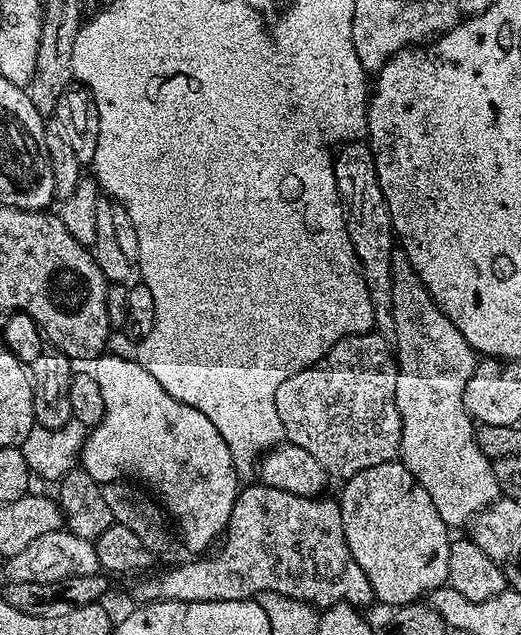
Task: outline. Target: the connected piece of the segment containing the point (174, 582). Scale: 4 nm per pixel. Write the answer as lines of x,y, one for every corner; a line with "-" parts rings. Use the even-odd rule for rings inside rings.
244,485
240,489
239,496
233,504
233,512
229,516
229,524
218,547
219,554
196,557
199,558
196,562
183,562
180,566
161,574
150,573
147,582
136,584
134,601
139,604
229,600
246,602
261,592
277,592
281,596
289,596
292,601
308,602
312,608
326,608
339,602
367,608
370,602
376,601
373,588
369,584
369,576
361,572
361,564
357,564
357,560
353,560
353,552
349,552
345,528
341,524
341,508
334,497
306,498
293,492
285,492
281,488
254,485

